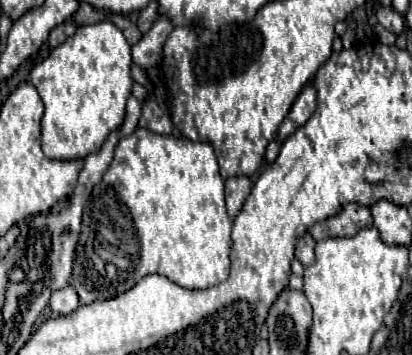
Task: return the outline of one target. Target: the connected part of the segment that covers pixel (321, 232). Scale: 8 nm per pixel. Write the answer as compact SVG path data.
M348 203L344 209L312 227L312 237L314 239L326 239L330 237L354 237L360 229L372 227L372 213L368 207L358 205L358 203Z

